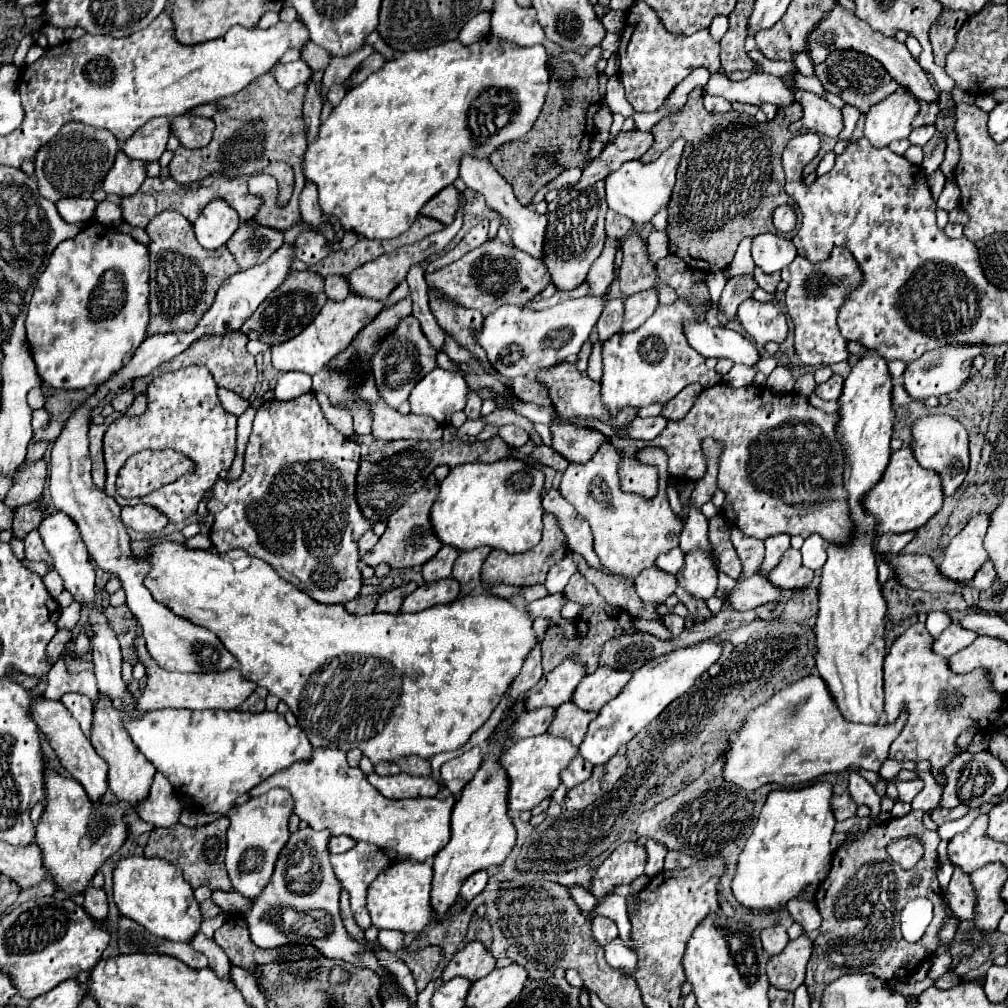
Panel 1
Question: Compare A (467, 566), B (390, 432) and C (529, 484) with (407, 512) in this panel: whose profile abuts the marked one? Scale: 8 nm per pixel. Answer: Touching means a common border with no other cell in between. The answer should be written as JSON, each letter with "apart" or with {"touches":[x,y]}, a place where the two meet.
{"A":"apart","B":"apart","C":{"touches":[428,517]}}

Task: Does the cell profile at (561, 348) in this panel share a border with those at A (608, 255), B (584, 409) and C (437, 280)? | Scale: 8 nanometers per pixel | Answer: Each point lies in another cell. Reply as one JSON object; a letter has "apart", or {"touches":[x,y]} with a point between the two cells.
{"A":{"touches":[596,295]},"B":{"touches":[551,366]},"C":{"touches":[502,305]}}

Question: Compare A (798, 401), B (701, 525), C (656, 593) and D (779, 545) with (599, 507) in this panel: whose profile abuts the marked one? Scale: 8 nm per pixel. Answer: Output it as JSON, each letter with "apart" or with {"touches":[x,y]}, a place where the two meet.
{"A":{"touches":[668,458]},"B":{"touches":[679,535]},"C":{"touches":[643,569]},"D":"apart"}

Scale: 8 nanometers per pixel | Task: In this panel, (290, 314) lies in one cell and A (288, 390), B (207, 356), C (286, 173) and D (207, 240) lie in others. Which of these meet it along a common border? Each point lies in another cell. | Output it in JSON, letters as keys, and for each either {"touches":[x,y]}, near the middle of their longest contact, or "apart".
{"A":"apart","B":{"touches":[244,334]},"C":"apart","D":"apart"}

